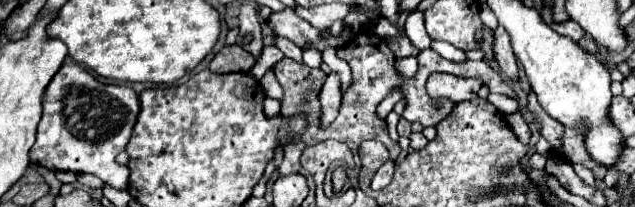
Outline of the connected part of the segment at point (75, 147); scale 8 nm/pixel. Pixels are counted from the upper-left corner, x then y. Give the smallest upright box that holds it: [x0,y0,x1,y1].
[31,64,139,190]

